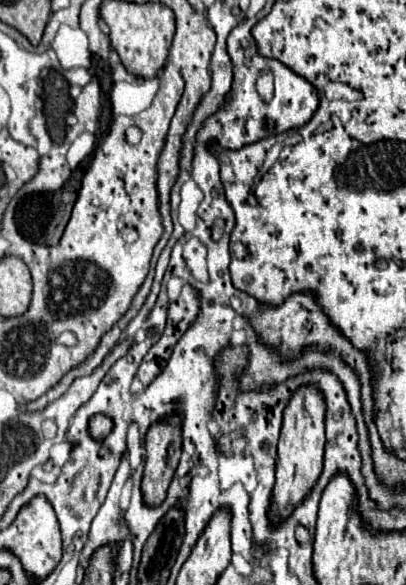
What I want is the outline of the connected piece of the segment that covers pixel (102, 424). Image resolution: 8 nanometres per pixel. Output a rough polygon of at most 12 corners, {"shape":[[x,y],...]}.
{"shape":[[107,414],[89,418],[89,434],[103,440],[113,430]]}

